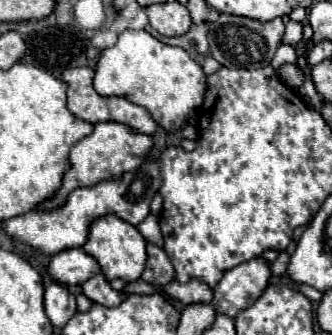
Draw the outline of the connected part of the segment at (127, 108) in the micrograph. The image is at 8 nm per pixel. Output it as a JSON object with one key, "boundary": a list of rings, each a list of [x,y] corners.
{"boundary":[[[87,66],[85,68],[69,68],[69,70],[65,70],[65,74],[61,74],[61,80],[67,84],[67,108],[75,118],[85,120],[89,124],[119,122],[119,124],[129,126],[129,130],[133,130],[135,134],[149,134],[149,136],[155,134],[157,124],[145,108],[141,108],[125,98],[115,98],[115,96],[103,98],[93,90],[93,84],[91,84],[93,82],[93,68],[87,68]]]}

